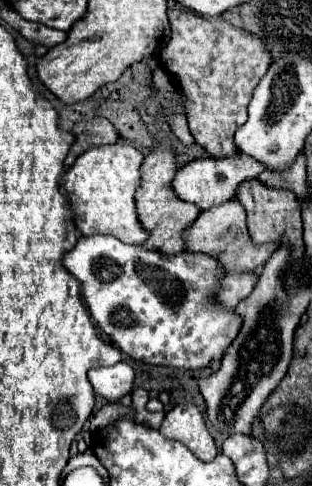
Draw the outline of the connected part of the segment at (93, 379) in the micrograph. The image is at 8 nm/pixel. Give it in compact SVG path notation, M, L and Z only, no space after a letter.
M120 361L110 367L96 367L88 371L88 379L98 395L116 403L122 395L130 393L134 383L134 371L128 363Z

